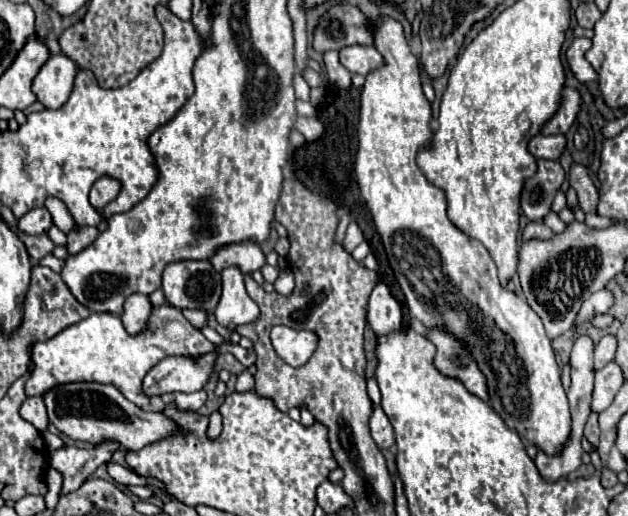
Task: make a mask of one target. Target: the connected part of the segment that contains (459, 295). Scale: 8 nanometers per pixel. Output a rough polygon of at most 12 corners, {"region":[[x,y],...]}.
{"region":[[371,20],[355,158],[411,318],[455,334],[505,424],[571,432],[543,322],[417,166],[431,104]]}

